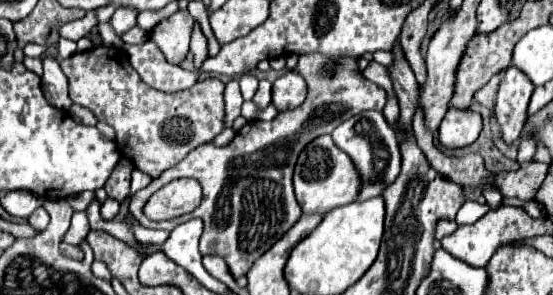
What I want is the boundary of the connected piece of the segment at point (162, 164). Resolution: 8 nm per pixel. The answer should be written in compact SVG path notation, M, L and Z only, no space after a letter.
M95 46L87 52L77 52L61 60L61 68L69 78L71 100L89 108L99 122L109 124L115 130L121 156L153 178L225 130L225 84L219 78L197 80L191 88L171 94L161 92L139 78L125 50L113 46Z

